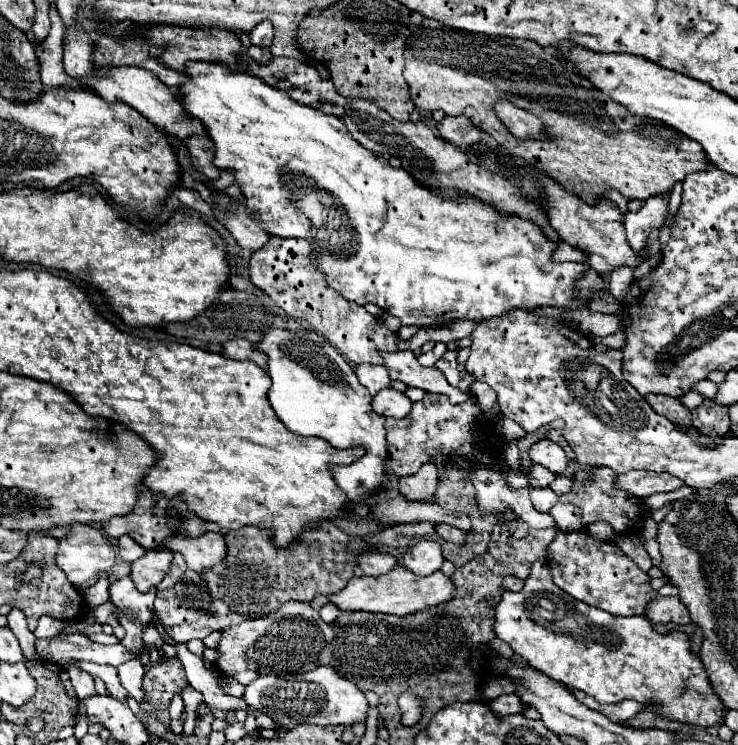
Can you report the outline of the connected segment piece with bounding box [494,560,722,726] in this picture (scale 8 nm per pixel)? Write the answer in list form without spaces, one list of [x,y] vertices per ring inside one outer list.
[[[536,560],[532,564],[532,572],[524,580],[524,588],[520,592],[508,590],[502,594],[502,600],[496,606],[494,634],[538,672],[594,696],[600,704],[614,704],[624,698],[632,698],[638,702],[652,702],[660,706],[660,714],[680,722],[712,726],[722,720],[720,698],[714,694],[702,662],[690,652],[690,642],[684,632],[674,630],[658,634],[646,616],[610,616],[610,612],[602,612],[574,600],[550,580],[546,560]]]

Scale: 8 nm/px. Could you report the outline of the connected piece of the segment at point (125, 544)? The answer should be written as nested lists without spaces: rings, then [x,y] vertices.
[[[130,536],[118,538],[118,548],[120,548],[120,558],[126,560],[126,562],[134,562],[134,560],[138,560],[146,552],[146,548],[136,544]]]

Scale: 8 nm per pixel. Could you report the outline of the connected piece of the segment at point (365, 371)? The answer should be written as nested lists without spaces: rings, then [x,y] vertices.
[[[360,364],[354,368],[358,380],[370,390],[372,396],[376,396],[382,388],[390,386],[390,374],[386,372],[386,366],[374,366],[374,364]]]

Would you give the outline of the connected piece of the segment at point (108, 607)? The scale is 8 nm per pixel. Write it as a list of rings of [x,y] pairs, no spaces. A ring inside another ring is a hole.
[[[100,604],[100,606],[96,606],[96,608],[92,608],[92,612],[94,612],[94,616],[96,616],[96,622],[98,624],[110,624],[112,628],[114,628],[114,634],[118,636],[118,638],[122,638],[124,636],[124,632],[122,632],[122,626],[118,624],[118,620],[114,620],[114,612],[116,612],[116,608],[114,608],[114,604]]]

